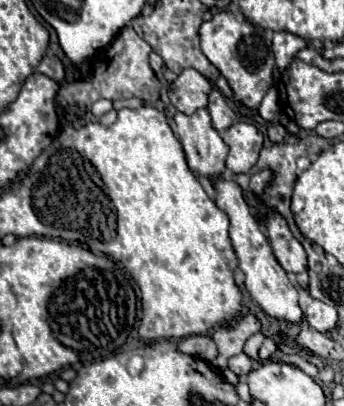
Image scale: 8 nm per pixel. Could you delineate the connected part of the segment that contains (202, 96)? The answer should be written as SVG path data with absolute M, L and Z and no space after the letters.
M184 69L178 79L168 87L170 103L176 111L192 115L194 111L208 105L208 95L212 91L212 81L200 75L196 69Z

